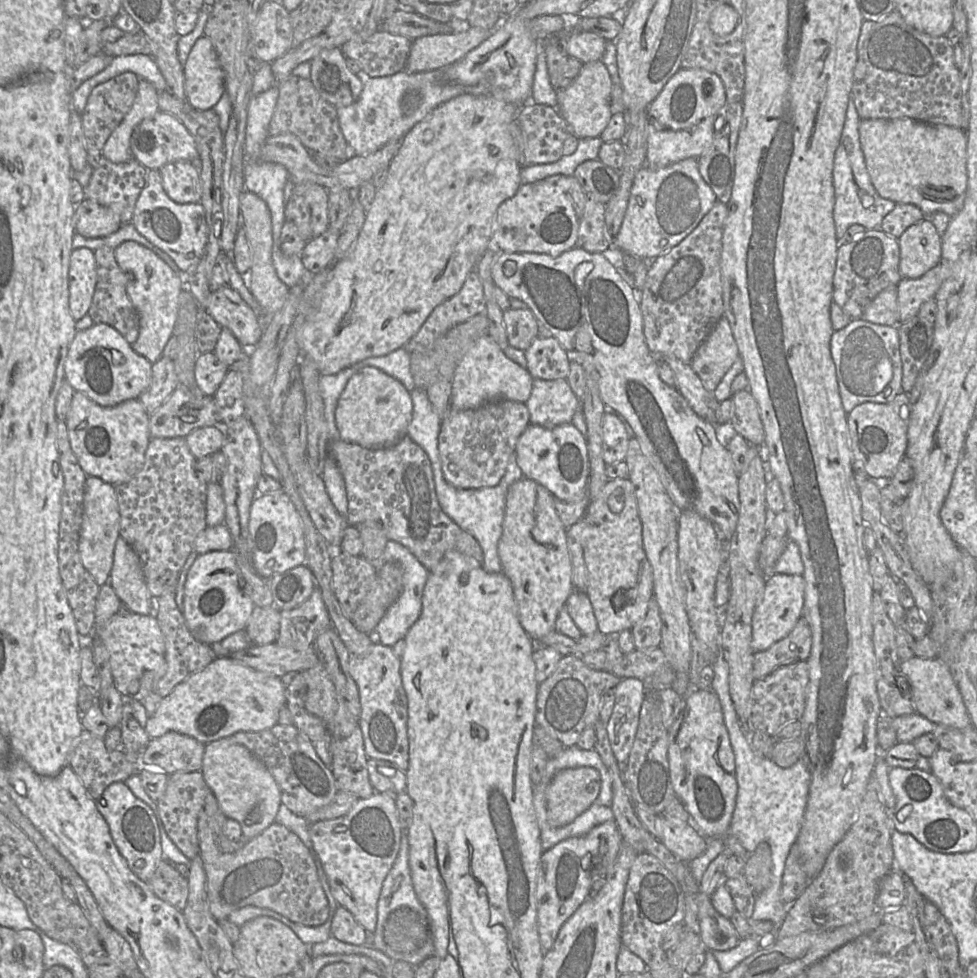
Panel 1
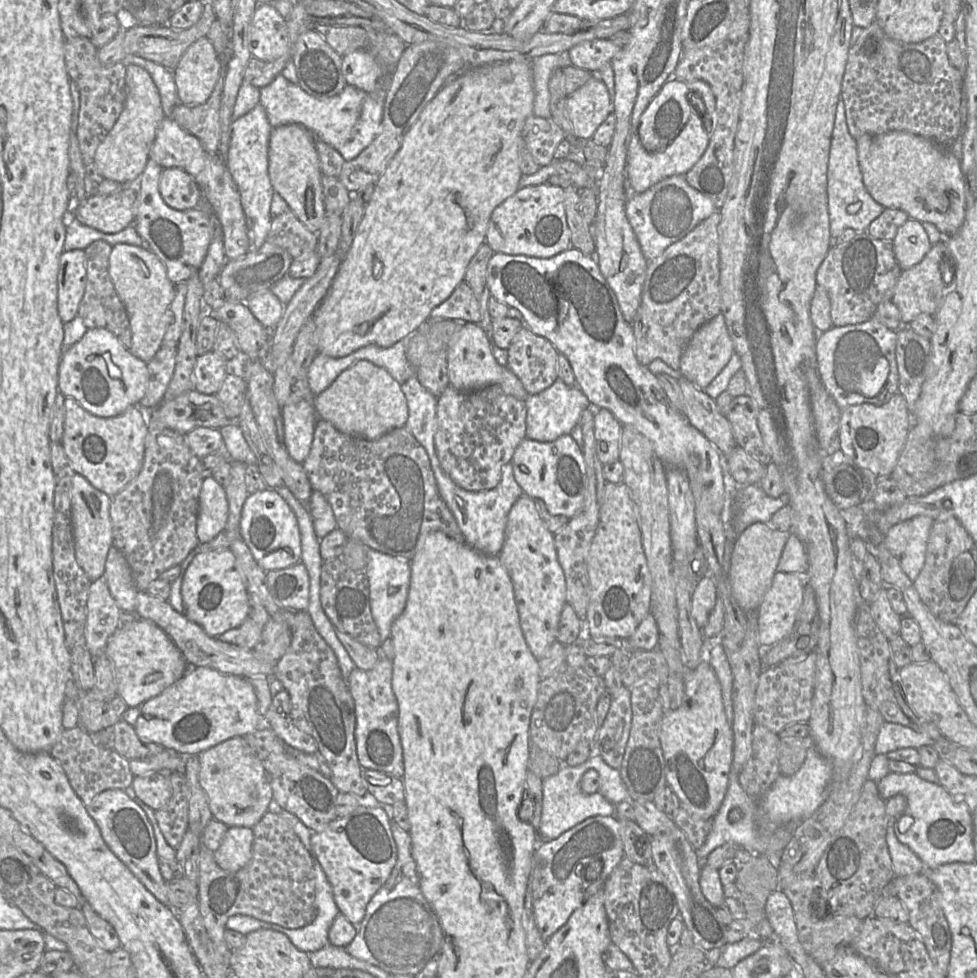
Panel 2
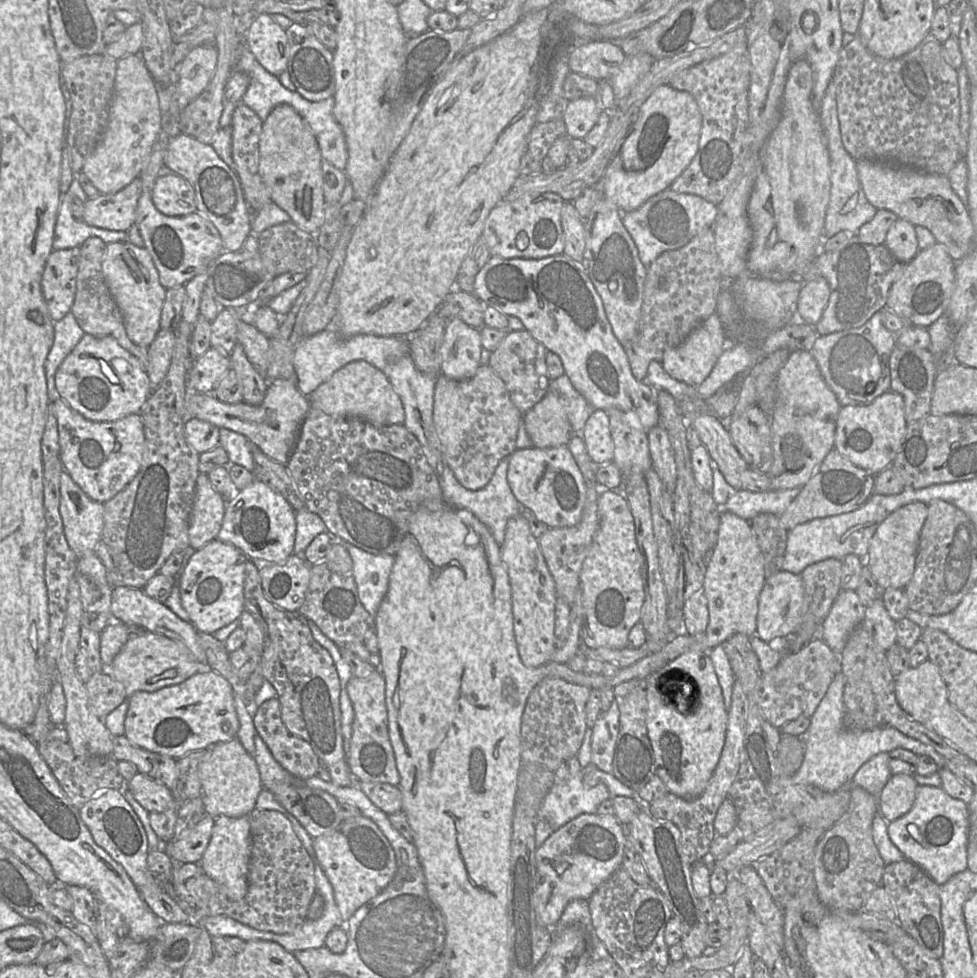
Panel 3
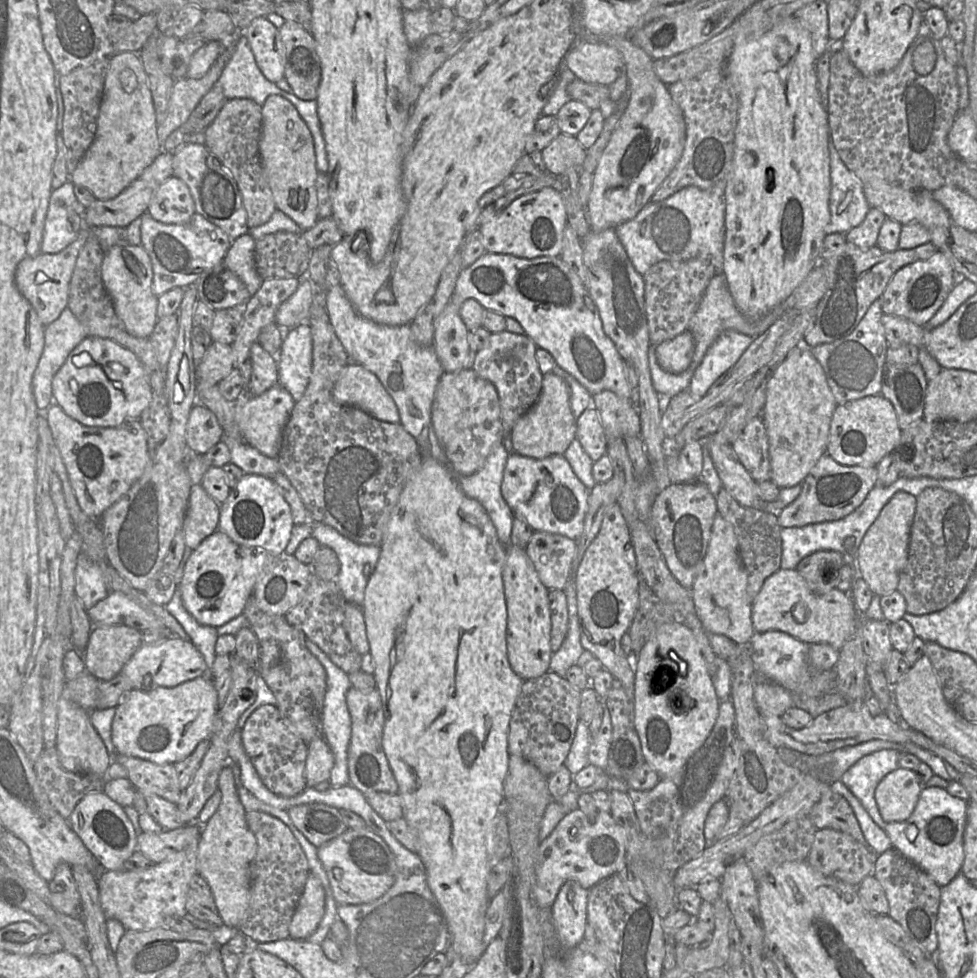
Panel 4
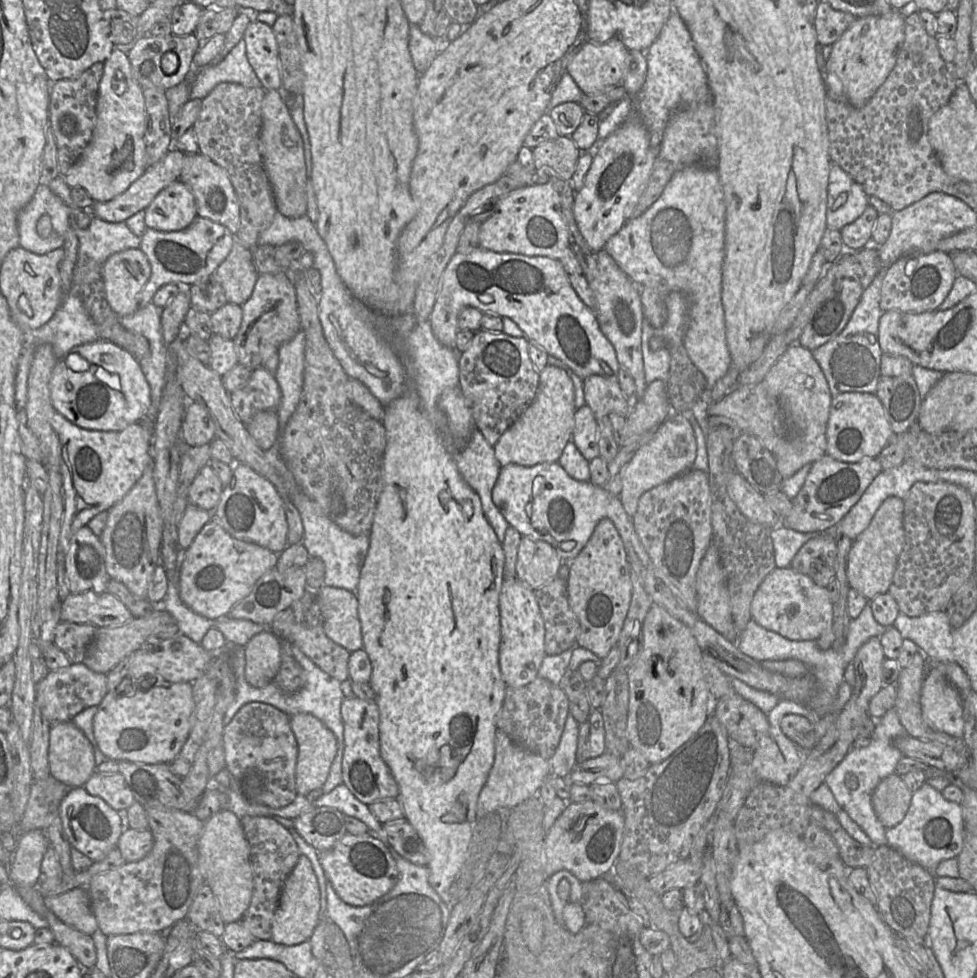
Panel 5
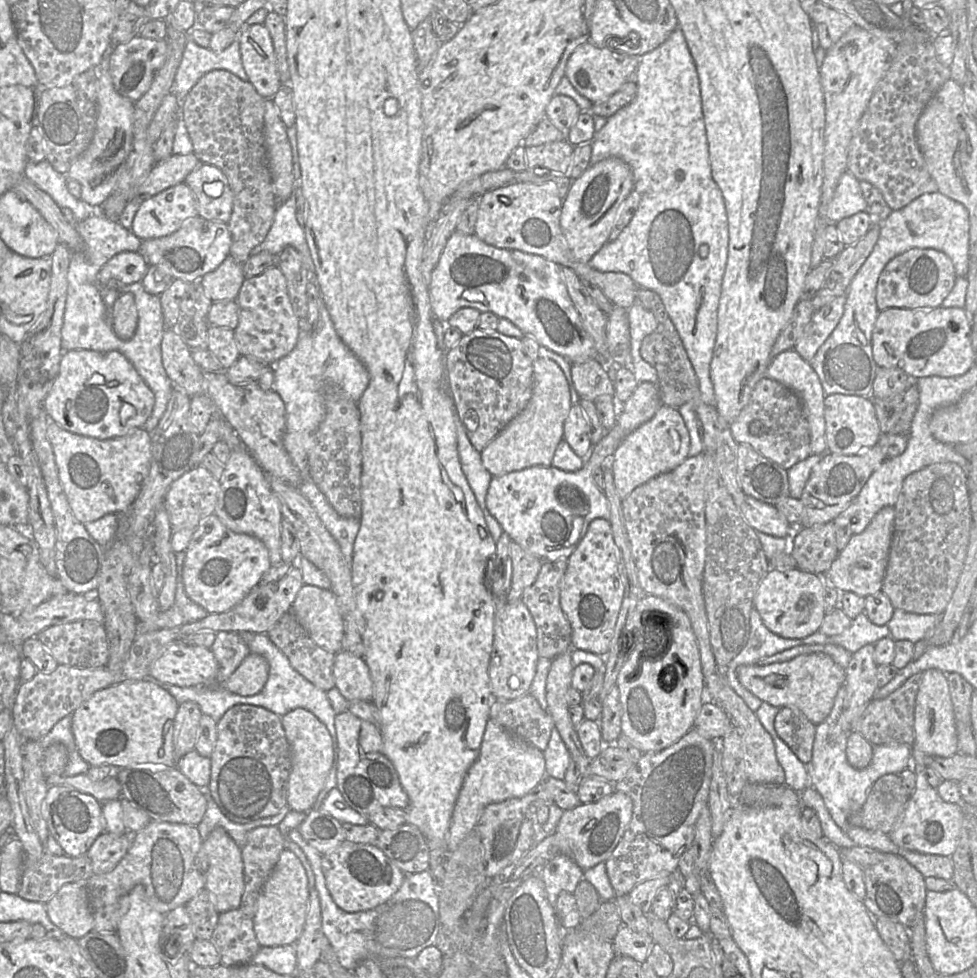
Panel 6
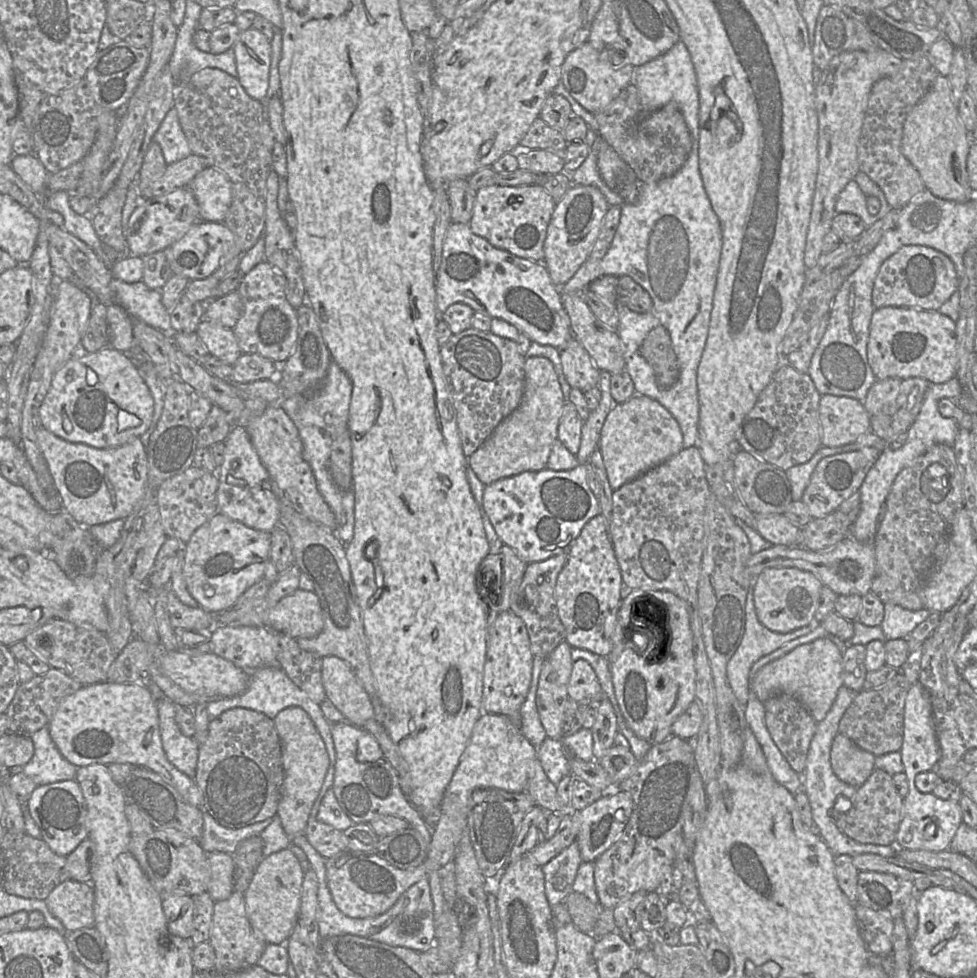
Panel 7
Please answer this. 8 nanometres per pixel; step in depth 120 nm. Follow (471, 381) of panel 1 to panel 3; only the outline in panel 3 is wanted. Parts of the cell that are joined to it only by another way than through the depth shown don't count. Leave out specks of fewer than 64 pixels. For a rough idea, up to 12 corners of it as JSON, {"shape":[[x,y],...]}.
{"shape":[[447,321],[441,373],[464,380],[481,365],[481,336]]}

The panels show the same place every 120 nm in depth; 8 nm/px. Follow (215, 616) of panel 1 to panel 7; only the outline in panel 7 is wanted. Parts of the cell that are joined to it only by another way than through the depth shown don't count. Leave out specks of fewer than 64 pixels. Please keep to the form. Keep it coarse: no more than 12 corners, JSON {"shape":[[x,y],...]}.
{"shape":[[216,512],[183,546],[187,589],[231,608],[263,578],[270,532]]}

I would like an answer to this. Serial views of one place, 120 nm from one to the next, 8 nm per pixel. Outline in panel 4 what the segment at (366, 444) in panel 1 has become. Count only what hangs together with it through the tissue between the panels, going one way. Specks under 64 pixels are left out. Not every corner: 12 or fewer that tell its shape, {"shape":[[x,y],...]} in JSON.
{"shape":[[360,364],[344,367],[332,396],[377,420],[400,422],[380,380]]}

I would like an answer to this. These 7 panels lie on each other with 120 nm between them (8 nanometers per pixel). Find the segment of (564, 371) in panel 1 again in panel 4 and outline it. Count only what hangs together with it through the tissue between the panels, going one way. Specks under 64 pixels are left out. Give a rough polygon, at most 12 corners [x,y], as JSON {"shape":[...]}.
{"shape":[[492,333],[472,369],[496,388],[503,439],[537,401],[537,345]]}

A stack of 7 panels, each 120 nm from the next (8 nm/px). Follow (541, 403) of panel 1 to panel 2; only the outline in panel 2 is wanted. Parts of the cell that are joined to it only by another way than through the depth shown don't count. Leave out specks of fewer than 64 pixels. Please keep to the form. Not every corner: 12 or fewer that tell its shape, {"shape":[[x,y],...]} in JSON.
{"shape":[[558,378],[528,395],[526,438],[570,434],[591,403]]}

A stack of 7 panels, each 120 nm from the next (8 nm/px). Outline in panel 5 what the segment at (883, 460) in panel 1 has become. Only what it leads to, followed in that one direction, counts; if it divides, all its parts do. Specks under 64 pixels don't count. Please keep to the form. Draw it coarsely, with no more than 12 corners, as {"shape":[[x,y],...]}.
{"shape":[[875,393],[832,398],[826,454],[856,463],[894,436]]}

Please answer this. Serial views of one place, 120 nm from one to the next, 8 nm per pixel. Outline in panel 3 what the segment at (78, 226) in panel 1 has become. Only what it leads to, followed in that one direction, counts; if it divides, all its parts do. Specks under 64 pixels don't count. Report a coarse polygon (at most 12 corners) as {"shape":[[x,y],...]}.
{"shape":[[140,178],[87,199],[90,226],[127,232],[136,221]]}

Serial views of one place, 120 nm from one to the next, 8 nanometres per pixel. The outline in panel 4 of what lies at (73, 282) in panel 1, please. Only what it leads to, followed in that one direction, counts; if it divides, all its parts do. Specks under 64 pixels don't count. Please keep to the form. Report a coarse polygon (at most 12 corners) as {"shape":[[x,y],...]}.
{"shape":[[85,226],[58,253],[21,260],[14,283],[41,323],[68,305]]}

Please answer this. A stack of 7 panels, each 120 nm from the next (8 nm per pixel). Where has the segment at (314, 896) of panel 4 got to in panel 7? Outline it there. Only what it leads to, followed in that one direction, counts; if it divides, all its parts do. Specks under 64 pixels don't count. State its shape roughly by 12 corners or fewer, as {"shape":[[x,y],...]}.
{"shape":[[289,848],[259,863],[244,898],[266,944],[298,923],[303,876]]}

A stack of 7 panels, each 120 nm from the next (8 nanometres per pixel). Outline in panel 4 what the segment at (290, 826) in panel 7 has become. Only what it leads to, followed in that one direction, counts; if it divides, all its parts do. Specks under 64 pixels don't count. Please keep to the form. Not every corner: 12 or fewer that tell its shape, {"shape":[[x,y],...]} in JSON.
{"shape":[[324,738],[308,743],[307,787],[329,780],[334,754]]}

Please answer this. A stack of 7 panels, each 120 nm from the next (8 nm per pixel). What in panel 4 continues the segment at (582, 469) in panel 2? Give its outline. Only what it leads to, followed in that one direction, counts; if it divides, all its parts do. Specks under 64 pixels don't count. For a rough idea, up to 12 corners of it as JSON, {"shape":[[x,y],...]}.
{"shape":[[510,453],[501,494],[534,531],[577,540],[589,491],[564,455]]}

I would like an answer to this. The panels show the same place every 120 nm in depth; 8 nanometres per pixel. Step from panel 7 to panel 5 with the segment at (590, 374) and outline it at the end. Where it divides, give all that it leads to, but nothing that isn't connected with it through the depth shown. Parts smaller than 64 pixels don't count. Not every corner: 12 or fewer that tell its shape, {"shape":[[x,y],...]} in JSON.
{"shape":[[583,379],[584,400],[595,417],[625,417],[632,403],[617,379]]}

